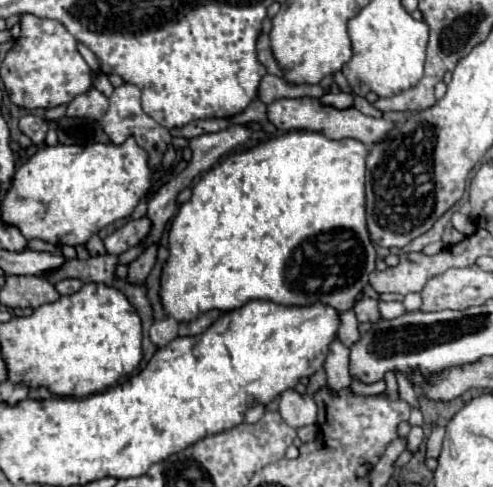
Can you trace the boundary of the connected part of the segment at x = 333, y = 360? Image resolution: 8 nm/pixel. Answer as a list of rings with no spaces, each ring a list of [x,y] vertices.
[[[338,337],[330,345],[324,369],[326,369],[326,375],[328,375],[328,385],[334,391],[344,389],[352,383],[352,377],[350,377],[350,349],[346,345],[342,345]]]

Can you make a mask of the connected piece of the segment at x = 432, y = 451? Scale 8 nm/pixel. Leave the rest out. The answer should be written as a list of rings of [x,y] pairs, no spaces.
[[[434,427],[430,437],[428,437],[428,443],[426,443],[426,455],[428,457],[438,457],[440,455],[442,439],[444,439],[444,427]]]

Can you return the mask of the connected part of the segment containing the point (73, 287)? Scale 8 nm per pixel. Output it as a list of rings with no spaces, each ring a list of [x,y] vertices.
[[[64,279],[60,283],[56,283],[56,289],[60,295],[70,295],[70,293],[76,293],[78,289],[82,287],[82,283],[78,279]]]

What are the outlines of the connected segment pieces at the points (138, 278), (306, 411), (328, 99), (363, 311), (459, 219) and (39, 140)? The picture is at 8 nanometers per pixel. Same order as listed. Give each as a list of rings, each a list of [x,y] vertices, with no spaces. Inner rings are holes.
[[[156,243],[148,245],[148,247],[142,251],[142,255],[136,257],[136,259],[130,263],[130,267],[128,267],[128,281],[132,281],[132,283],[142,283],[142,281],[150,275],[152,267],[154,267],[154,263],[156,263],[156,253],[158,253],[158,245],[156,245]]]
[[[288,389],[280,395],[278,411],[280,411],[282,419],[294,429],[316,423],[316,403],[314,403],[314,399],[310,395],[300,395],[294,389]]]
[[[324,93],[320,99],[318,99],[322,105],[328,105],[328,107],[334,107],[334,109],[350,109],[354,107],[354,95],[352,93]]]
[[[362,297],[362,299],[356,301],[356,305],[354,305],[354,313],[356,313],[356,319],[358,319],[360,323],[364,323],[364,321],[374,323],[374,321],[380,319],[378,301],[372,299],[372,297]]]
[[[458,211],[452,215],[452,225],[454,225],[460,233],[464,233],[464,235],[474,233],[474,229],[476,229],[474,223],[472,223],[466,215],[462,215],[462,213],[458,213]]]
[[[26,115],[26,117],[20,119],[18,127],[26,137],[30,137],[30,141],[34,145],[42,145],[44,143],[44,137],[46,137],[46,131],[48,131],[48,123],[44,119],[40,119],[36,115]]]

